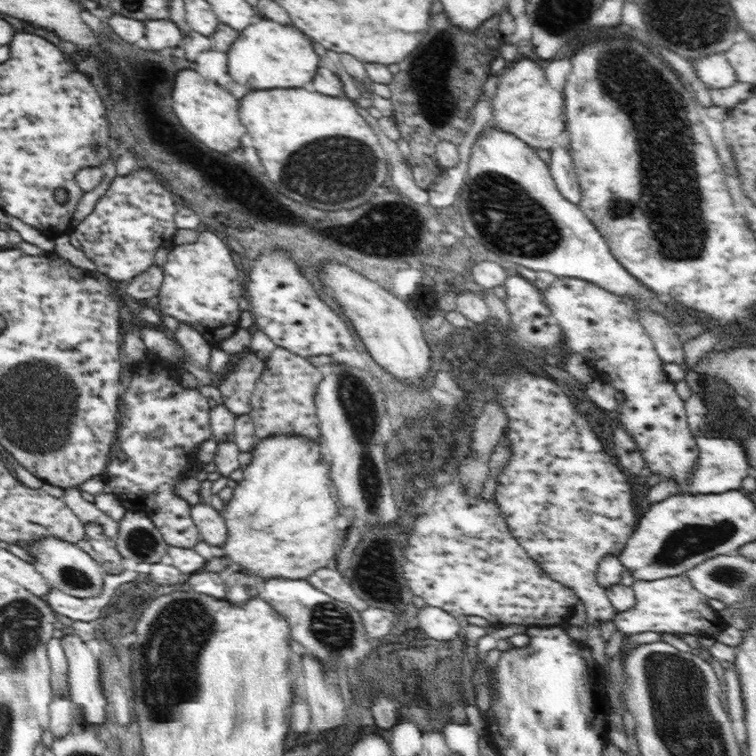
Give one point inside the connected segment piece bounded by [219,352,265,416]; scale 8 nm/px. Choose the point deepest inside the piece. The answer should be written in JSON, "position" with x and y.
{"position":[237,387]}

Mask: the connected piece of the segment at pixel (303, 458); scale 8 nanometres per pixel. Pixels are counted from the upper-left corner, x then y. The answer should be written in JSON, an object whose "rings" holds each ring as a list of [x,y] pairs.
{"rings":[[[276,434],[276,436],[268,436],[264,440],[258,440],[251,453],[252,459],[243,470],[243,479],[237,482],[237,486],[233,488],[232,498],[224,504],[222,515],[227,526],[227,537],[225,543],[221,546],[222,550],[224,550],[225,556],[228,556],[230,563],[238,566],[238,572],[242,570],[248,576],[254,576],[254,572],[256,572],[256,576],[260,576],[264,580],[270,580],[270,578],[304,580],[314,571],[326,567],[330,558],[336,558],[342,542],[346,540],[346,530],[339,530],[334,525],[335,518],[338,516],[338,508],[329,477],[329,462],[324,460],[319,442],[313,442],[305,436],[294,436],[293,434]]]}

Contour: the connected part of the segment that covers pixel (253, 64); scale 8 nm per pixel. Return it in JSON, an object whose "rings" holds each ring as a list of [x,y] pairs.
{"rings":[[[260,20],[251,24],[230,45],[228,50],[228,74],[234,82],[248,90],[268,88],[302,88],[316,76],[320,56],[314,52],[308,36],[294,26],[280,24],[274,20]]]}

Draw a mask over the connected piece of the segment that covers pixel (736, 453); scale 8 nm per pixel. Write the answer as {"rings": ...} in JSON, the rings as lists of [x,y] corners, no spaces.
{"rings":[[[703,435],[694,436],[696,444],[698,445],[699,457],[697,458],[697,467],[695,471],[685,480],[683,485],[678,486],[680,493],[696,496],[696,494],[722,494],[728,490],[740,489],[742,480],[749,475],[751,466],[745,453],[745,448],[741,445],[739,440],[734,438],[711,437],[707,438]]]}

